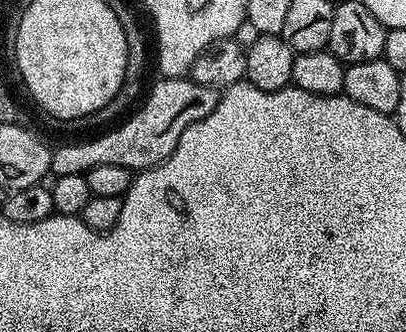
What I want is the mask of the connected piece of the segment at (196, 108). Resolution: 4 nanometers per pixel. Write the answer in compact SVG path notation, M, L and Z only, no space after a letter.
M161 78L158 84L149 92L145 105L134 114L133 120L125 120L118 128L97 136L94 140L77 140L74 144L61 144L52 149L53 157L49 163L54 177L63 174L89 174L92 168L133 168L132 170L144 170L154 168L156 164L162 164L175 150L179 138L183 138L183 130L191 126L199 118L207 118L211 110L219 102L221 92L211 86L196 84L192 78Z

